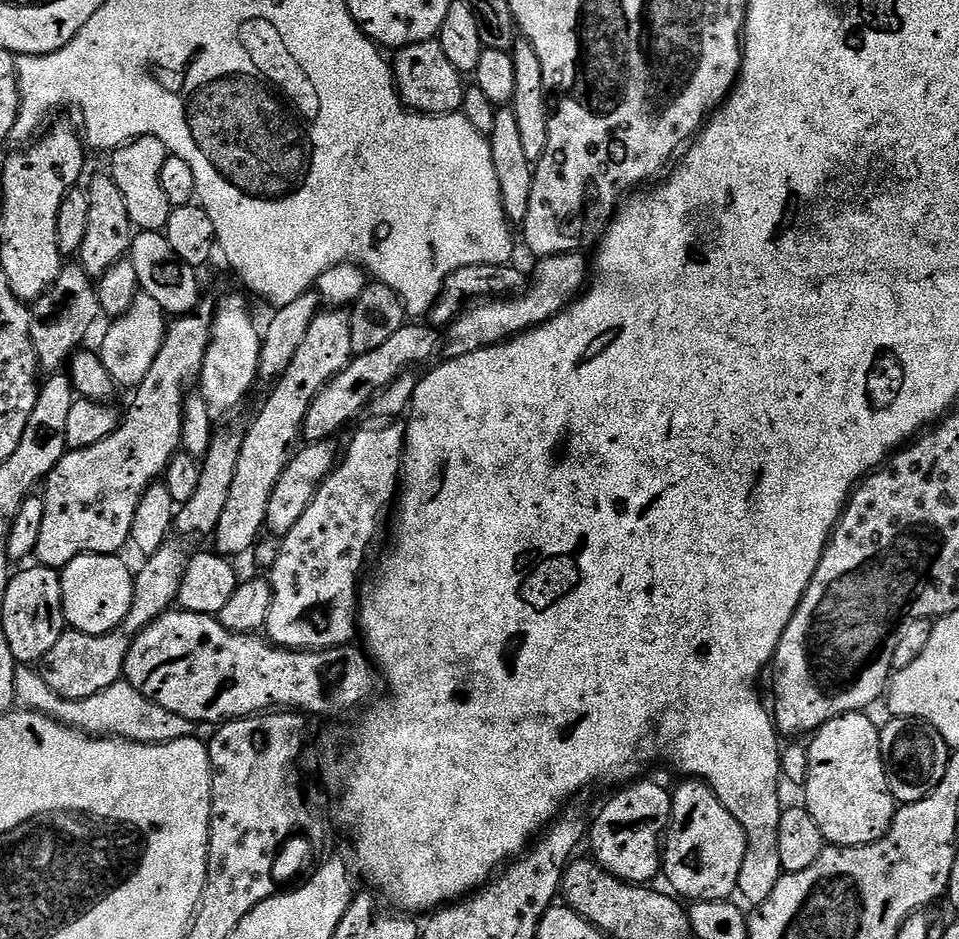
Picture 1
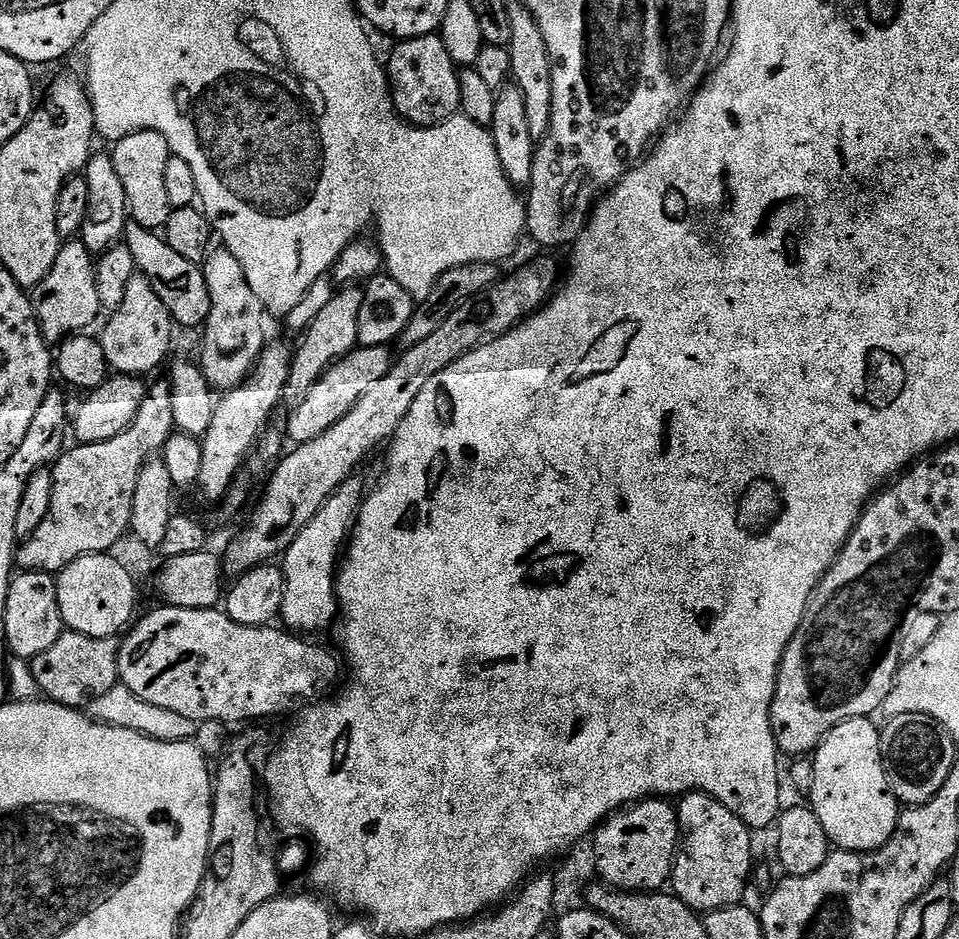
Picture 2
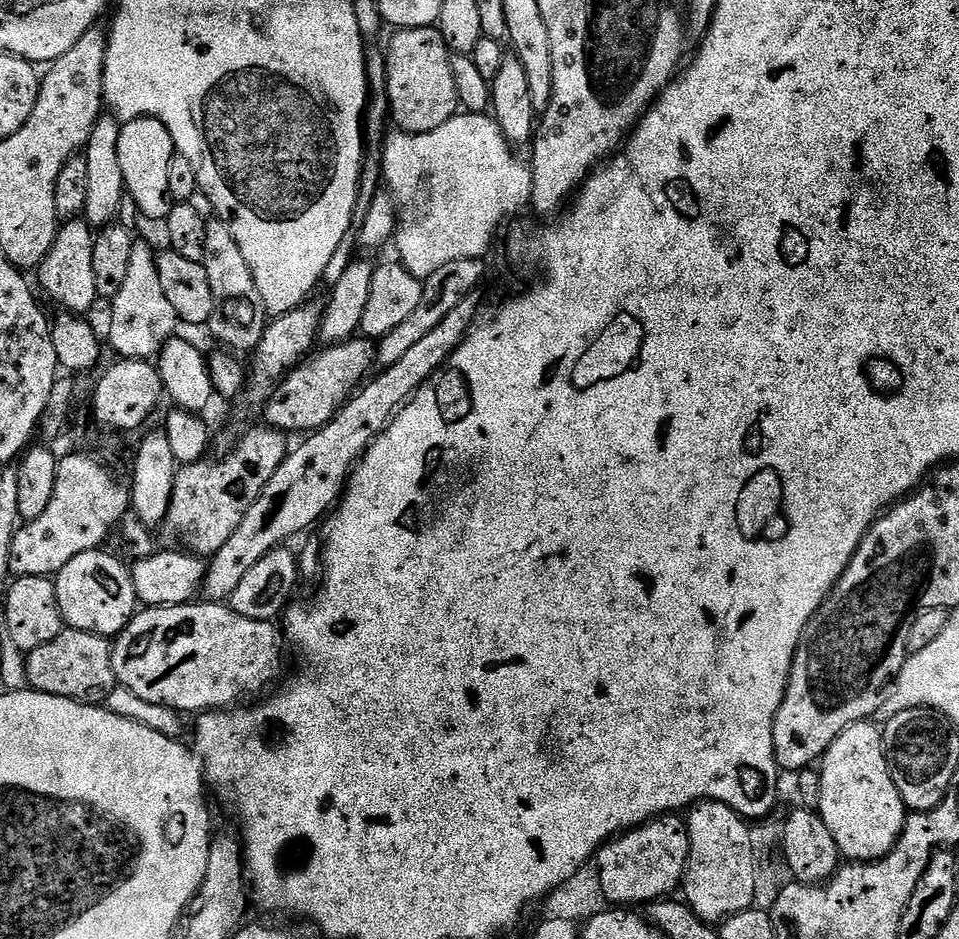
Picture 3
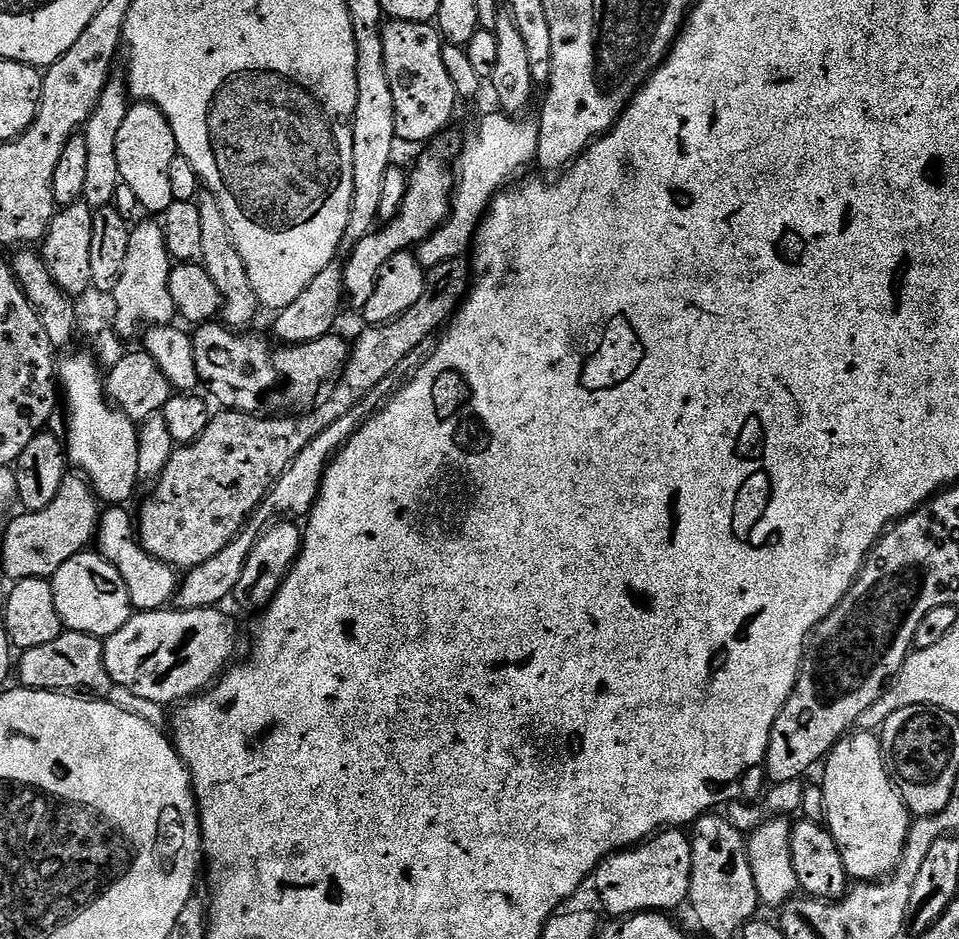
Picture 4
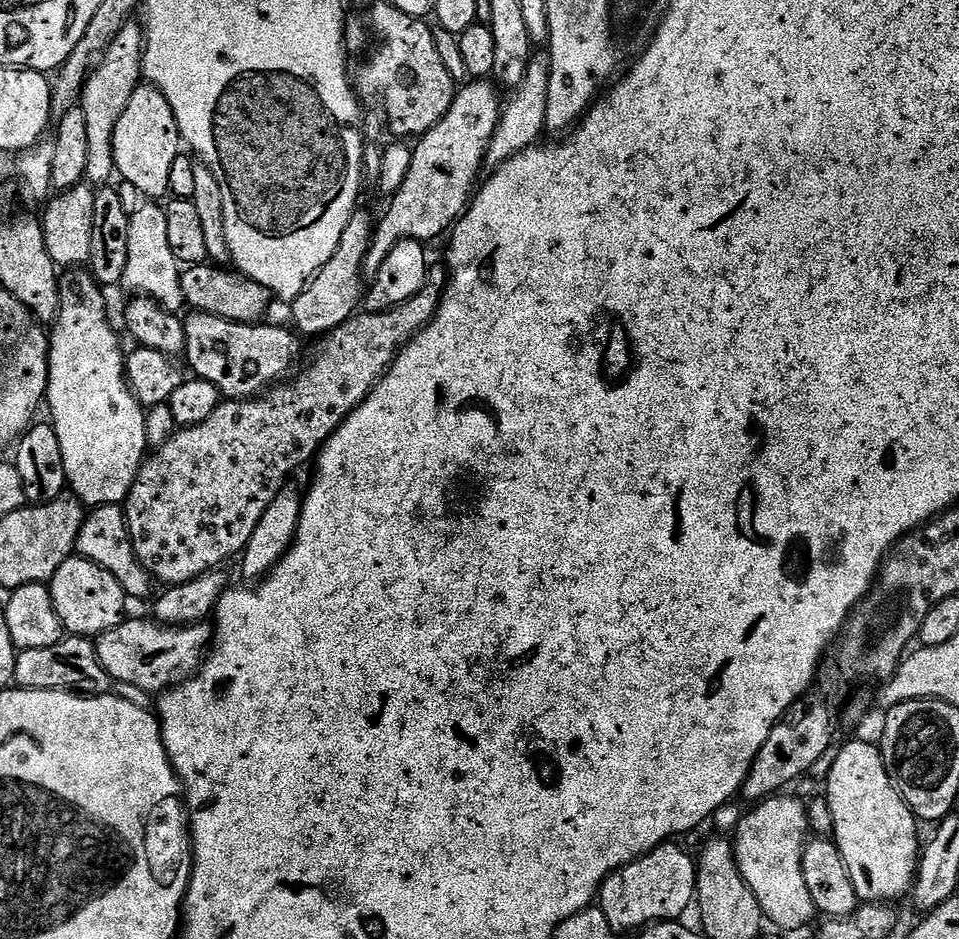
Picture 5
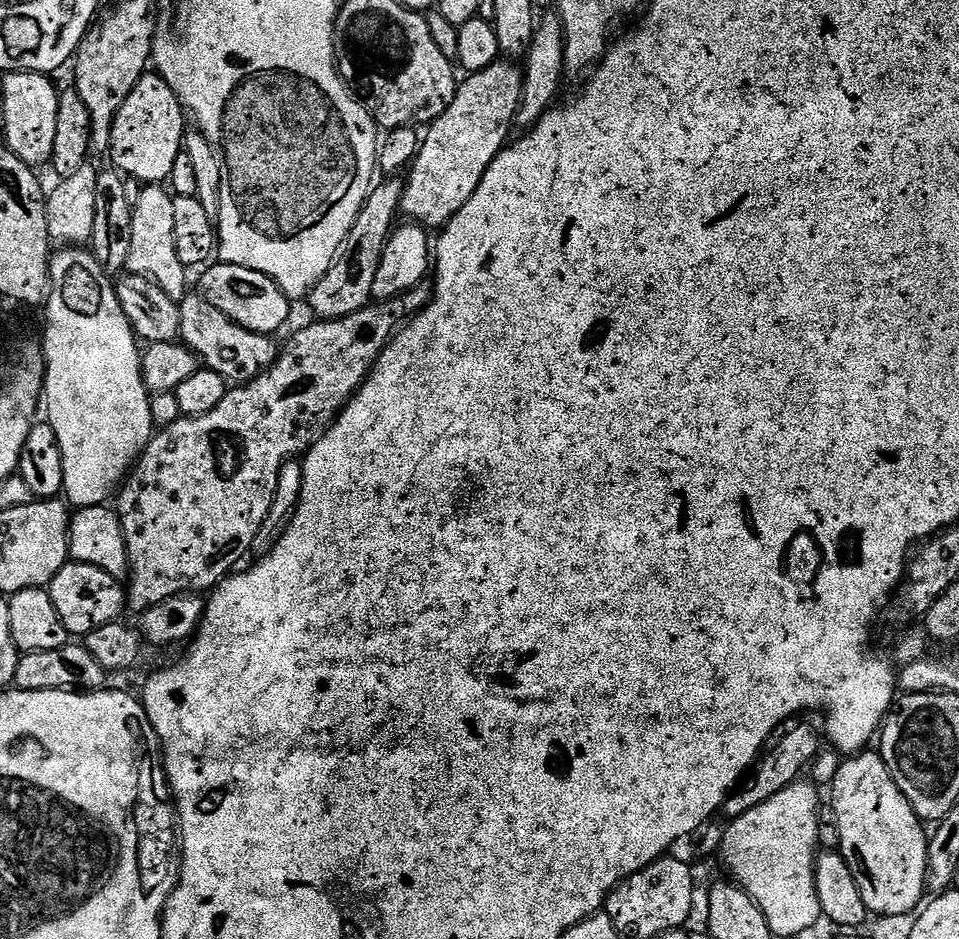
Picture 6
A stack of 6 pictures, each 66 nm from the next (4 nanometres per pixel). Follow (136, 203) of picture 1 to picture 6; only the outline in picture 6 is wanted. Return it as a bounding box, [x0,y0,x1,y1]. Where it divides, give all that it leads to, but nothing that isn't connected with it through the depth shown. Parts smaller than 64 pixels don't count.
[108,74,186,186]

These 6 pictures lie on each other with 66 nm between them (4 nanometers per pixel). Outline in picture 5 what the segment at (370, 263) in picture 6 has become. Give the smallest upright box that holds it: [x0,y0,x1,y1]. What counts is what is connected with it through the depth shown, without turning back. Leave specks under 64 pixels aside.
[291,210,374,338]

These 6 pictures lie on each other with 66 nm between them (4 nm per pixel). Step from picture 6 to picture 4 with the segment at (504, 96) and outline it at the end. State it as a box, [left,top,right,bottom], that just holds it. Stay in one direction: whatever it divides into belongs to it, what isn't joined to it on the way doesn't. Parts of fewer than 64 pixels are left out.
[342,147,458,310]

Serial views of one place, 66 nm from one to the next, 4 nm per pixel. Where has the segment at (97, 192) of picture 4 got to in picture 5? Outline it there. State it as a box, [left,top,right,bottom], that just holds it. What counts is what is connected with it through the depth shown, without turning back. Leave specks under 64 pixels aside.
[78,22,144,186]

